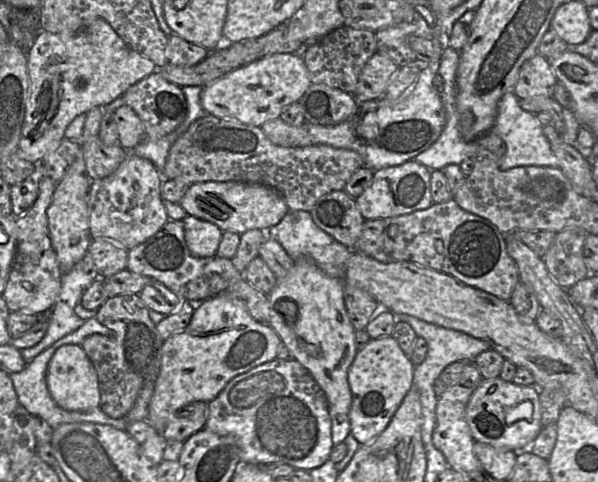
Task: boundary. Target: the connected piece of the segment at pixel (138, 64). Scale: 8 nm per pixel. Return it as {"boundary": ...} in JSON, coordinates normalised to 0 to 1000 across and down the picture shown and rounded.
{"boundary":[[[171,37],[156,41],[137,66],[124,75],[97,75],[85,66],[69,62],[60,71],[52,102],[45,108],[47,151],[48,151],[48,195],[43,214],[42,245],[37,261],[37,276],[32,307],[43,320],[43,330],[65,340],[72,328],[90,309],[109,286],[109,270],[125,243],[134,237],[145,237],[157,222],[176,220],[194,203],[204,199],[216,180],[241,164],[261,147],[263,137],[254,124],[219,102],[191,64],[186,52]]]}

